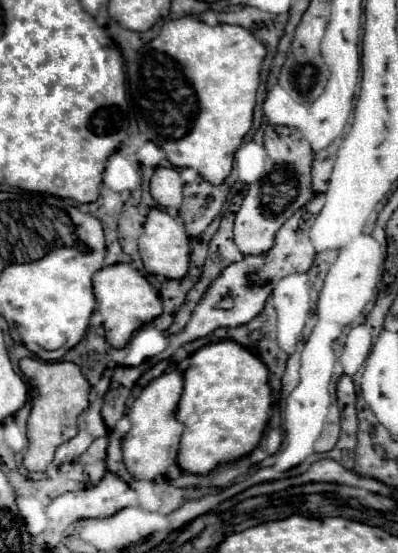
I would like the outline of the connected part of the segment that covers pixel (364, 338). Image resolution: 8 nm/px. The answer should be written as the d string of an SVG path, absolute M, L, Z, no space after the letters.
M357 325L347 333L345 339L345 347L341 353L341 363L343 363L343 371L347 375L355 375L359 371L359 367L365 363L369 351L371 351L371 331L367 329L367 325Z

